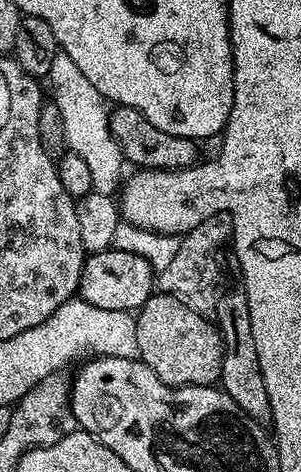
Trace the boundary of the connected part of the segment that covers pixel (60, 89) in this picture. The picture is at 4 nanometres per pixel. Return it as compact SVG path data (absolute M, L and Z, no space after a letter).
M61 52L55 54L50 64L48 81L54 85L52 102L60 108L64 142L69 153L84 159L95 180L112 177L114 169L123 165L124 155L110 131L111 107L108 99L99 92L96 84L92 84L92 80L88 80L88 76L84 76L84 72L80 72L80 68L76 68L74 61Z

